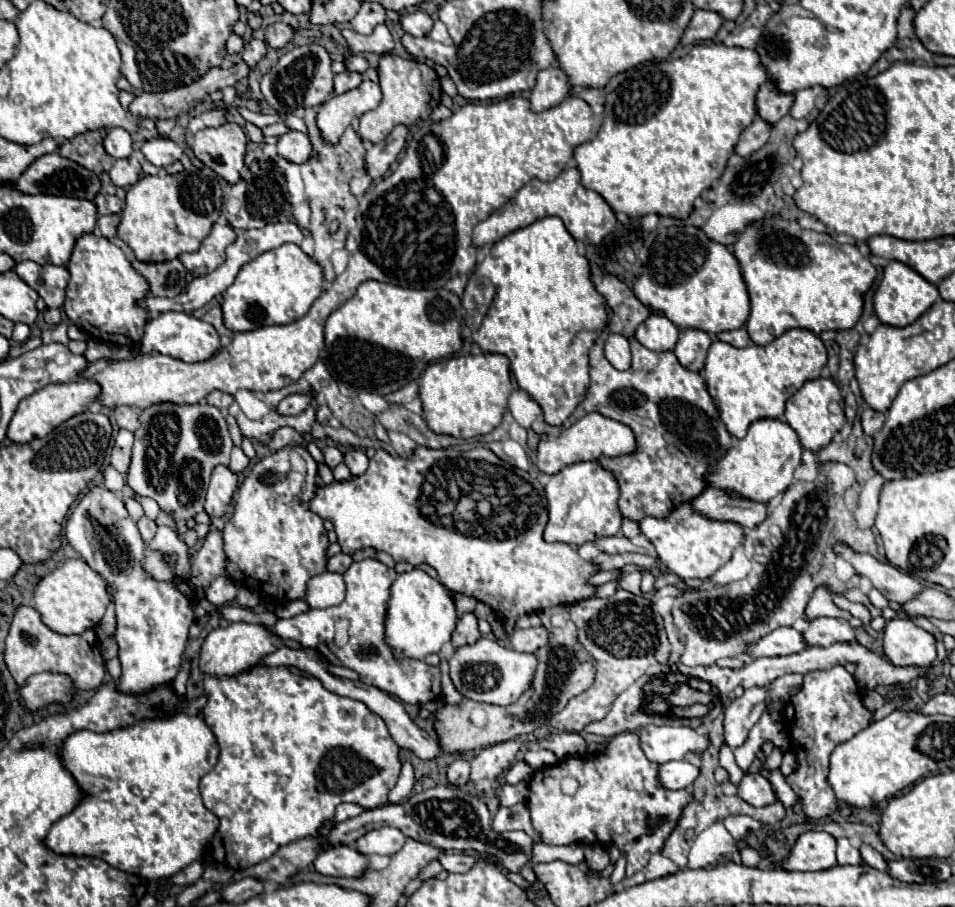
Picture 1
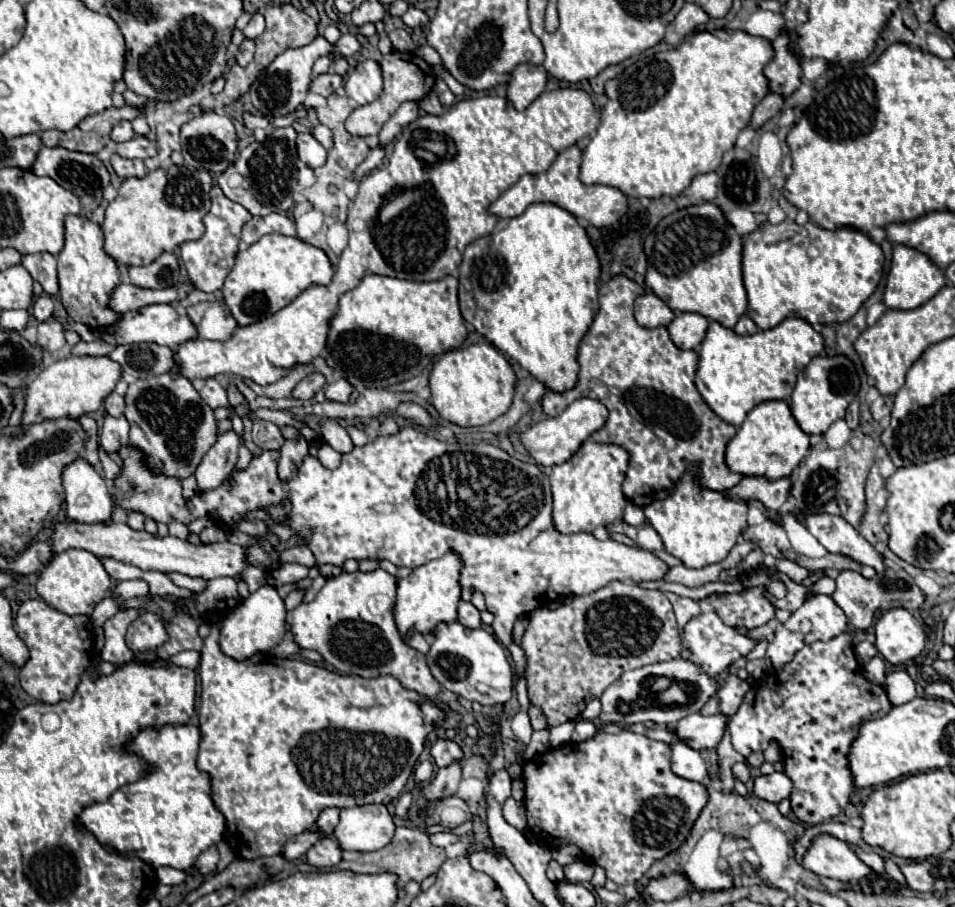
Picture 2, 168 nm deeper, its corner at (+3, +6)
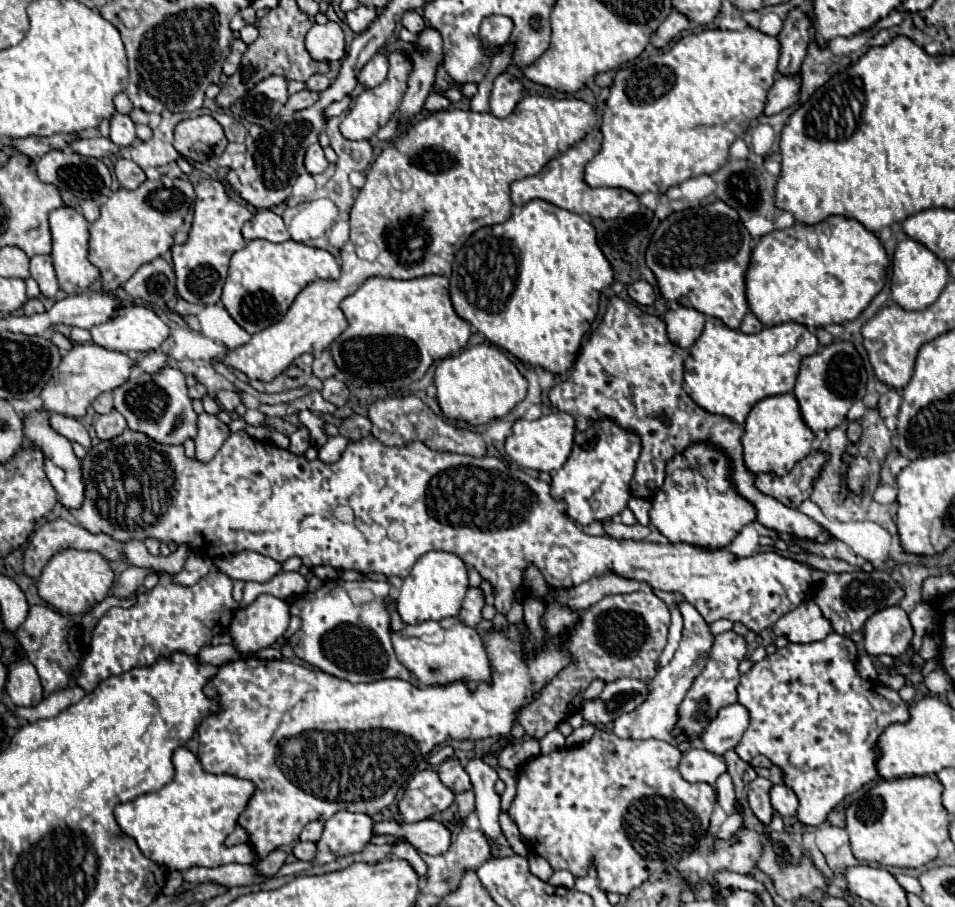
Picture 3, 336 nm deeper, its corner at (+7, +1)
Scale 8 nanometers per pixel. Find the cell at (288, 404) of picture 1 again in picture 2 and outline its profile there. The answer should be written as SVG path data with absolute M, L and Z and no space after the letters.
M313 373L309 377L305 377L301 383L297 383L297 387L293 389L293 397L295 399L311 399L317 391L321 391L325 385L325 377L321 373Z

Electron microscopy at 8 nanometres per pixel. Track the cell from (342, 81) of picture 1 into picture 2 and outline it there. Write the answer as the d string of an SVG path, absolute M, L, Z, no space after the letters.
M325 73L325 75L319 75L313 79L311 83L311 91L323 95L323 97L329 97L331 93L335 93L339 87L343 85L343 77L341 75L333 75L333 73Z

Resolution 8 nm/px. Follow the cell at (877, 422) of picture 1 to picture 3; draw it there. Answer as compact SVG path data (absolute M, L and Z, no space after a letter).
M891 388L887 394L883 394L883 396L879 398L879 414L881 414L883 418L895 416L895 414L899 412L899 406L901 406L901 394L899 394L899 390L895 390L895 388Z

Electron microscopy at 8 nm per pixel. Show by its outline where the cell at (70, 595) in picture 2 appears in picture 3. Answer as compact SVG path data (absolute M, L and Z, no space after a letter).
M67 548L57 552L49 560L49 564L43 568L39 576L37 588L39 596L61 614L85 614L109 594L111 584L113 584L113 570L99 552Z

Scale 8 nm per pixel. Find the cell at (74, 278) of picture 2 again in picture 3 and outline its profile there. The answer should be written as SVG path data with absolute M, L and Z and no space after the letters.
M61 206L49 214L49 224L51 224L51 236L53 236L51 258L53 258L59 286L67 294L77 294L77 292L87 290L89 284L99 278L99 270L87 260L87 242L89 242L87 220L83 218L83 214L79 210L69 208L69 206Z

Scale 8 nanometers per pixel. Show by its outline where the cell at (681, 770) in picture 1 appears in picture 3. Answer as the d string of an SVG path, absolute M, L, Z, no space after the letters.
M691 748L683 754L679 772L687 782L707 782L715 784L715 780L727 772L727 764L723 756L715 756L705 748Z

